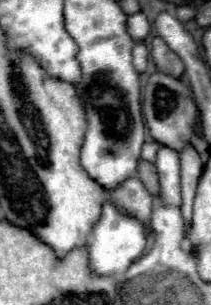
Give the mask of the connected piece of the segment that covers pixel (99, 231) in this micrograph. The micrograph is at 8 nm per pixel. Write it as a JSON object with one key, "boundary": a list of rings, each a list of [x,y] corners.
{"boundary":[[[107,200],[103,202],[103,210],[101,210],[101,218],[95,222],[91,238],[89,238],[89,266],[95,274],[103,274],[103,276],[119,276],[123,274],[133,260],[137,260],[145,246],[147,246],[147,226],[131,216],[121,212],[119,206],[115,206],[115,202]]]}

